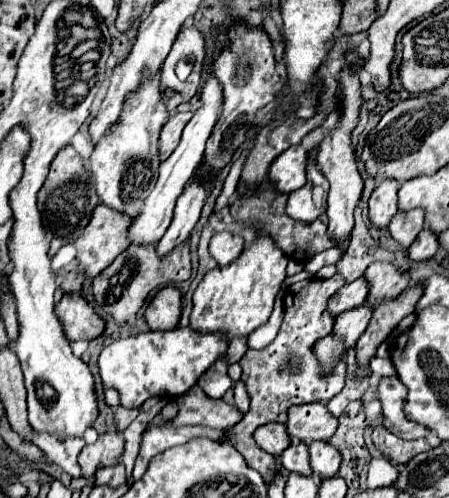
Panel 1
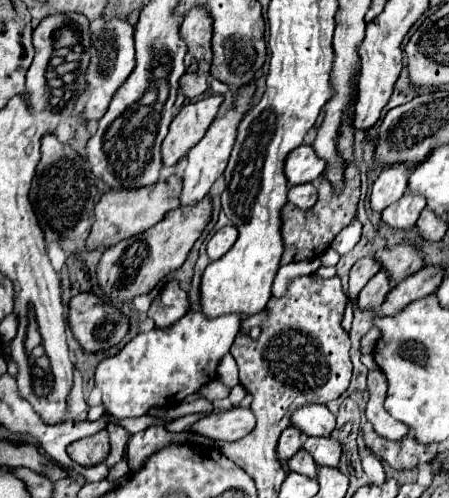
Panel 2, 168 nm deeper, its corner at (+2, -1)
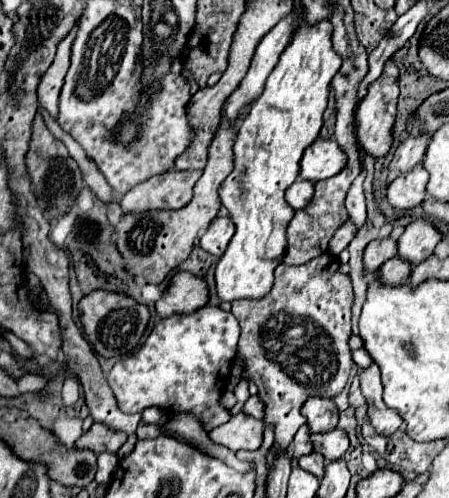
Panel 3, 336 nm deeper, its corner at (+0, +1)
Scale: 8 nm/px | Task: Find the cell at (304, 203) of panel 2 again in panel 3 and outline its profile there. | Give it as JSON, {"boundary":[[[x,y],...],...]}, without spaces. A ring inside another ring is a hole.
{"boundary":[[[297,180],[289,190],[287,190],[287,202],[295,208],[301,210],[303,206],[307,206],[313,198],[313,182],[307,180]]]}

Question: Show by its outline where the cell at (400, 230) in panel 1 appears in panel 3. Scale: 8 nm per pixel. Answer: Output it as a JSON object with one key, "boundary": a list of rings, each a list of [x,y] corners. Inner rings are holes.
{"boundary":[[[419,162],[409,172],[401,174],[399,178],[395,178],[389,184],[389,190],[387,190],[389,204],[393,208],[399,208],[399,210],[413,208],[413,206],[421,204],[425,198],[427,180],[429,180],[429,174],[427,174],[423,162]]]}

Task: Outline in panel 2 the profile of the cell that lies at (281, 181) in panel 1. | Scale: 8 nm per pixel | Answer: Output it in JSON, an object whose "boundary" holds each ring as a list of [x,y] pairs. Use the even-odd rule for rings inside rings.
{"boundary":[[[311,146],[295,148],[285,160],[285,176],[289,184],[313,182],[325,170],[325,160],[321,160]]]}

